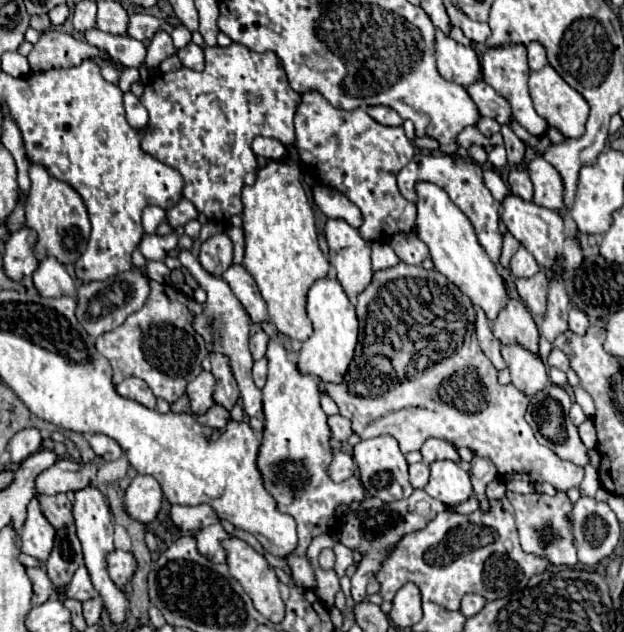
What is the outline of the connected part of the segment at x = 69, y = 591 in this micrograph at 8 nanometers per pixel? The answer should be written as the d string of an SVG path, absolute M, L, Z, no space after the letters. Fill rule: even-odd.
M80 566L80 568L74 572L70 584L64 586L62 594L64 594L66 598L74 598L74 600L80 600L80 602L88 600L90 596L92 596L92 598L98 596L96 590L94 590L94 586L92 586L92 582L90 582L90 574L88 574L86 566Z

